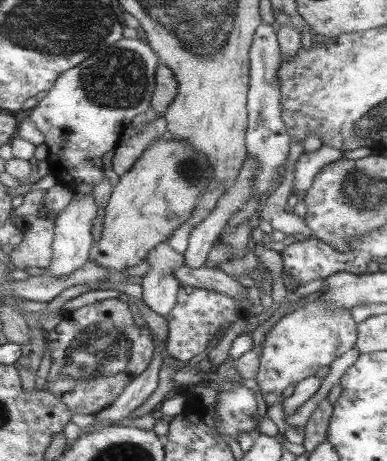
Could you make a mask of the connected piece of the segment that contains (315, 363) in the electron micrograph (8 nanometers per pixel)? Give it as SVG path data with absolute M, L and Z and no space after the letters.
M320 297L289 314L285 314L268 332L262 344L263 349L259 357L260 367L256 375L257 384L262 391L262 400L265 401L267 407L274 405L274 403L283 406L287 402L287 395L291 390L304 382L304 379L316 376L322 367L330 366L330 363L340 355L348 353L350 349L355 349L358 339L359 323L354 321L350 310L333 308Z

